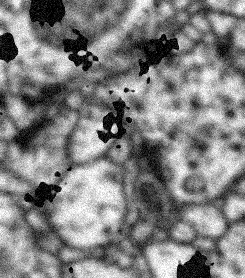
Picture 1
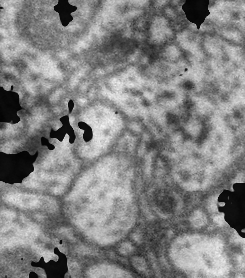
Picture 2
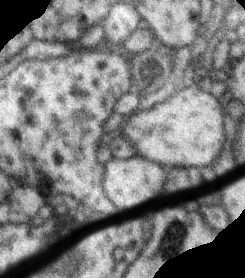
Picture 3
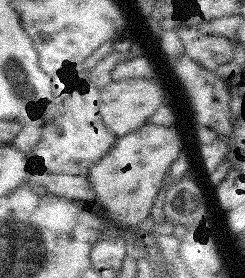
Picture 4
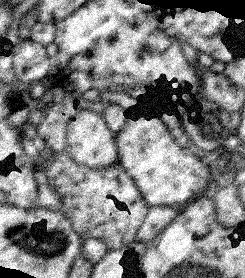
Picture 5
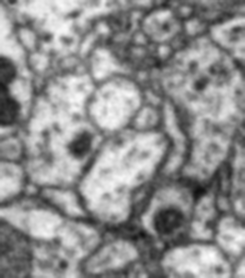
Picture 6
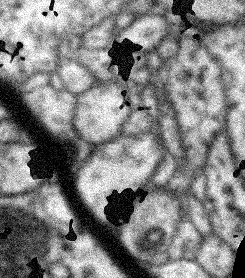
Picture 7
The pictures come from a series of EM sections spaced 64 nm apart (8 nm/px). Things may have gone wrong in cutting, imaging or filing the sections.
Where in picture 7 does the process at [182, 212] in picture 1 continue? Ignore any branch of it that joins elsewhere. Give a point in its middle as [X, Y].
[216, 255]

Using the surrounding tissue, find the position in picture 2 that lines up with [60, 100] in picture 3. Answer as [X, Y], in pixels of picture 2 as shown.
[204, 117]

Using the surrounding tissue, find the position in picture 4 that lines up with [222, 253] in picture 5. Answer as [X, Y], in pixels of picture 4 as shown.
[65, 263]

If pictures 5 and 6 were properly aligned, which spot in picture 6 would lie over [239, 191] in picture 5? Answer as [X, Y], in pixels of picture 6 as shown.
[112, 266]

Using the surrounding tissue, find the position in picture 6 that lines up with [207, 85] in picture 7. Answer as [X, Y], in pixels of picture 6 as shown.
[220, 74]

